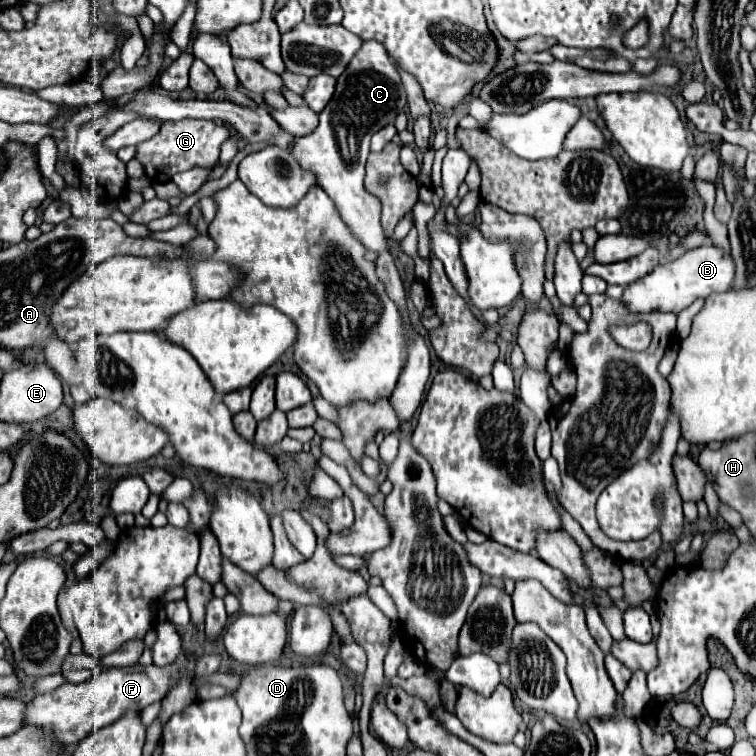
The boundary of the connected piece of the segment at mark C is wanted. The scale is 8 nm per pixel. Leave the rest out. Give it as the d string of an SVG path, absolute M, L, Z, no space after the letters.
M365 41L363 47L355 53L355 59L347 65L343 75L337 77L335 95L327 107L319 113L319 125L303 137L297 137L289 153L295 155L303 171L315 175L317 185L335 201L343 221L349 225L351 233L367 247L379 253L375 265L379 279L385 283L389 297L397 303L403 319L409 323L405 307L405 289L399 279L395 261L387 249L387 239L383 235L379 213L379 199L369 195L363 187L365 161L369 155L369 139L373 133L383 129L387 123L393 123L395 117L405 109L405 91L395 69L395 63L389 59L385 47L377 41Z

